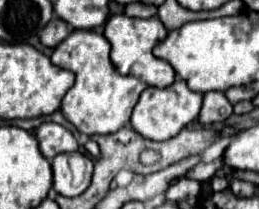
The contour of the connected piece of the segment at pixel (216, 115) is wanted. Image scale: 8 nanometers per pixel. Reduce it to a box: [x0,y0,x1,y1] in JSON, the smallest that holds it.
[198,91,232,125]

